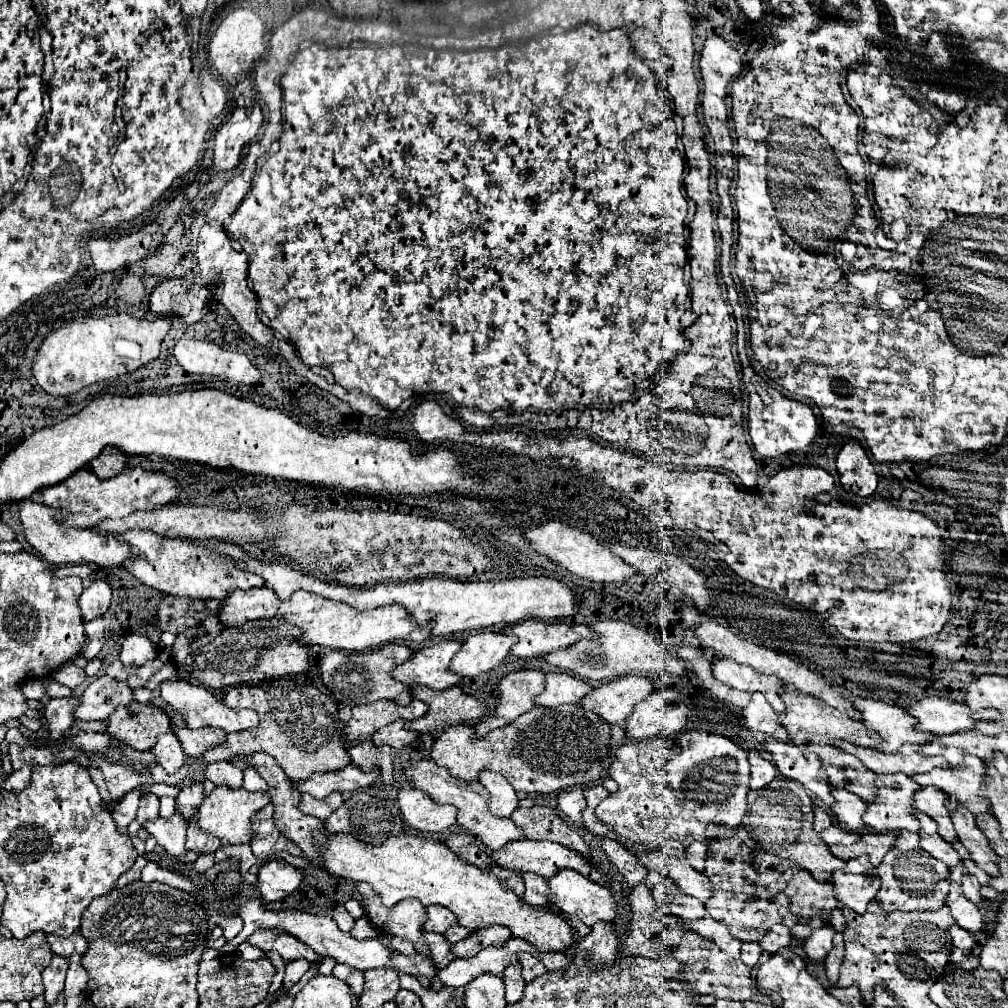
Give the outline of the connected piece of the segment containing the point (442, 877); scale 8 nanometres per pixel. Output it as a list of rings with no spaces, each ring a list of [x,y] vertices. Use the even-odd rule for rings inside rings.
[[[312,831],[312,839],[322,855],[322,867],[334,875],[352,883],[368,883],[380,895],[382,903],[392,907],[402,899],[418,899],[424,907],[442,905],[450,909],[458,925],[470,929],[486,929],[490,925],[504,925],[512,937],[520,937],[540,951],[566,951],[574,945],[574,935],[566,921],[552,911],[532,907],[518,899],[510,889],[500,887],[500,879],[482,873],[478,867],[462,861],[444,843],[432,837],[418,837],[400,833],[388,837],[382,845],[370,845],[358,841],[354,835],[330,835],[324,831]]]

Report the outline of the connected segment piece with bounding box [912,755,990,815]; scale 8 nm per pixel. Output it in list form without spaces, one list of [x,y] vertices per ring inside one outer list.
[[[964,755],[964,757],[966,759],[962,765],[936,767],[928,773],[912,775],[912,779],[918,785],[934,785],[942,793],[946,793],[948,799],[966,805],[974,815],[990,813],[990,805],[978,795],[980,783],[986,779],[984,765],[974,755]]]

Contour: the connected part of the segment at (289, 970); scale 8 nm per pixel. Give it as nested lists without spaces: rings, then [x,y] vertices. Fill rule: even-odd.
[[[296,959],[296,961],[290,961],[290,963],[286,963],[284,987],[286,987],[286,989],[294,987],[294,985],[296,985],[296,983],[302,979],[302,975],[304,975],[308,969],[310,969],[310,963],[308,963],[306,959]]]

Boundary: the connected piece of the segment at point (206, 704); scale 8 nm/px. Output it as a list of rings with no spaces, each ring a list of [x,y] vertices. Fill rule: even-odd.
[[[178,679],[178,681],[164,681],[160,685],[160,697],[162,701],[172,709],[176,711],[184,723],[192,729],[196,727],[206,727],[206,725],[212,725],[212,727],[218,727],[226,733],[232,733],[232,731],[240,731],[240,729],[254,729],[258,725],[258,715],[250,709],[228,709],[222,701],[218,701],[208,689],[200,687],[200,685],[190,685],[188,681],[184,679]]]

